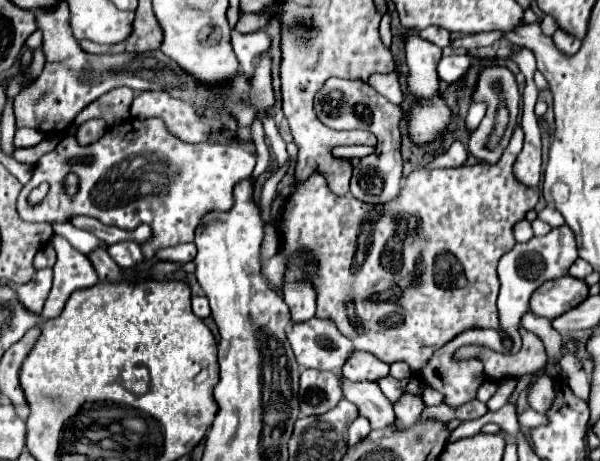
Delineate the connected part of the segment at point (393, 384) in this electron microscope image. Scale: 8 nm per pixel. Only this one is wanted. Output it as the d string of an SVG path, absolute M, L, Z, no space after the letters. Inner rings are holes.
M392 376L380 378L380 380L378 380L378 386L380 386L380 390L384 392L384 396L386 396L388 400L396 400L396 398L400 398L400 394L402 394L400 382L398 382L396 378L392 378Z

